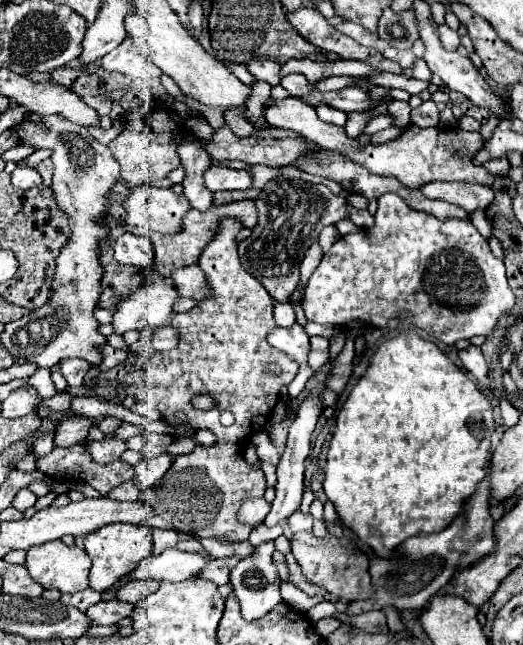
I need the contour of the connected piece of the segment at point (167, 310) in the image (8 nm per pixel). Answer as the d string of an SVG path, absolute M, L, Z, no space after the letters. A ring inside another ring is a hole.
M170 279L164 283L144 283L134 295L120 301L114 311L112 327L114 333L124 335L130 329L156 329L170 321L172 305L178 293Z

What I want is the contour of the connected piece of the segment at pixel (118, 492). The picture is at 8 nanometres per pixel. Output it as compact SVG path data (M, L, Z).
M130 479L130 481L124 481L122 485L114 487L114 489L108 493L108 497L118 499L118 501L130 501L130 499L136 499L136 497L138 497L138 489L136 489L134 481Z

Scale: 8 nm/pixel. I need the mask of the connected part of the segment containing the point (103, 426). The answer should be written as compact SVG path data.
M102 417L102 419L100 419L100 423L98 423L98 429L100 429L102 433L110 435L110 433L114 433L120 425L122 425L122 421L120 421L120 419L116 419L116 417Z

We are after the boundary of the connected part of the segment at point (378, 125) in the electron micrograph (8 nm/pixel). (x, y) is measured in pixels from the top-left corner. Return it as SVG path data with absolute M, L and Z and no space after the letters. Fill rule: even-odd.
M379 114L373 117L365 127L364 133L373 135L374 133L384 130L393 124L393 118L388 114Z

